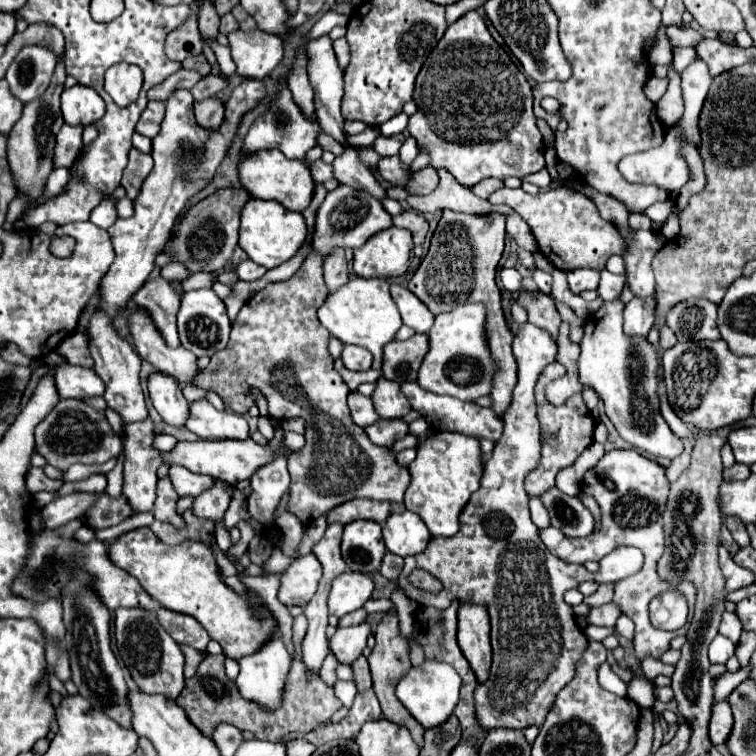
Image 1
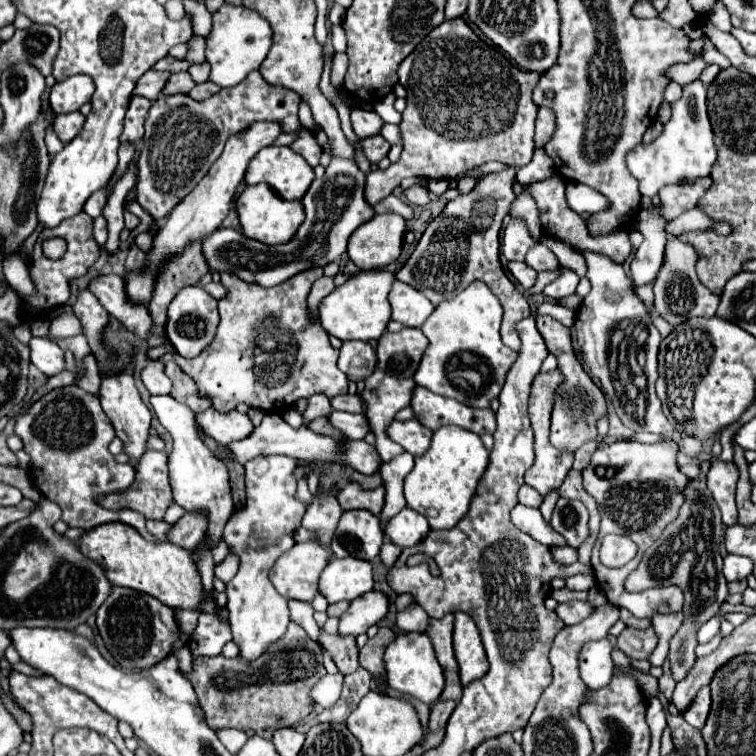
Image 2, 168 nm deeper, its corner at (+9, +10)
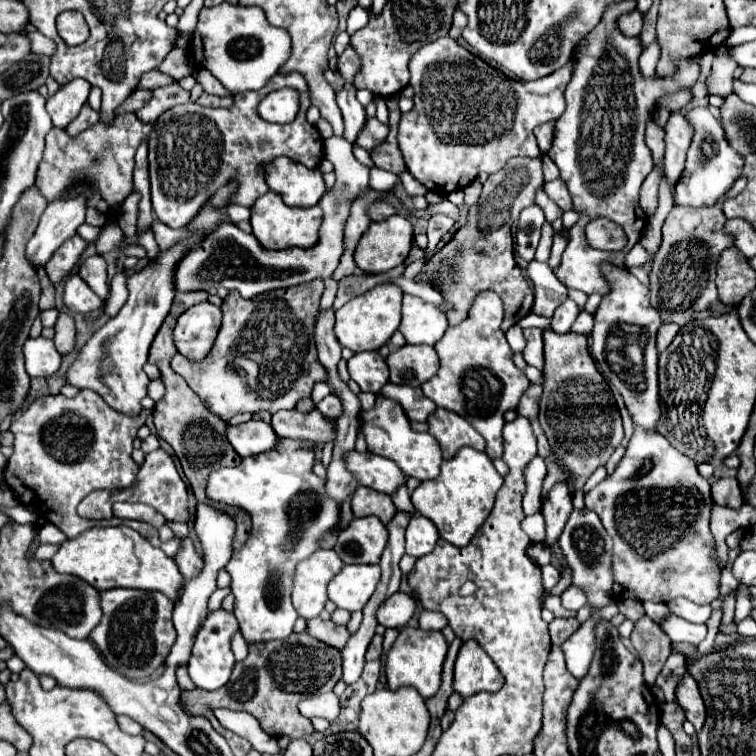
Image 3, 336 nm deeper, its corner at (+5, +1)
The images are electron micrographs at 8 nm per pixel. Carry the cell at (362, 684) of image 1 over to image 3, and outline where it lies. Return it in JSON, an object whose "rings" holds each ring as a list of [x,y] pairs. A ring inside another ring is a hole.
{"rings":[[[320,617],[306,621],[306,625],[308,625],[306,627],[308,635],[312,635],[332,647],[338,647],[338,649],[344,649],[346,641],[350,639],[350,631],[346,627],[338,627],[332,621],[322,621]]]}

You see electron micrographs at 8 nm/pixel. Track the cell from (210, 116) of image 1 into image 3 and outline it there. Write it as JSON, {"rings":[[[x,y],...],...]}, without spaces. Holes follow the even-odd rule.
{"rings":[[[202,93],[198,103],[204,105],[204,107],[230,107],[230,105],[234,105],[234,99],[232,97],[216,97],[216,95]]]}

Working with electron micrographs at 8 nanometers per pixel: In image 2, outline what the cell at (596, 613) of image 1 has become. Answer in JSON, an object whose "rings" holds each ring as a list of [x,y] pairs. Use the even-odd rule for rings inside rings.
{"rings":[[[568,602],[568,604],[558,604],[556,614],[560,616],[560,620],[564,624],[578,624],[580,620],[584,620],[586,616],[590,616],[592,606],[590,602]]]}

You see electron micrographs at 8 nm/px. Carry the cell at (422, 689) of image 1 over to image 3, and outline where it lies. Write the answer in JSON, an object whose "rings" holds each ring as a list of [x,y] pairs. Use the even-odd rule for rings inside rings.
{"rings":[[[404,627],[398,639],[392,643],[390,651],[386,653],[386,679],[388,689],[398,689],[404,685],[412,685],[420,691],[424,699],[434,697],[440,689],[440,675],[442,663],[448,651],[448,641],[442,631],[424,631],[420,627]]]}

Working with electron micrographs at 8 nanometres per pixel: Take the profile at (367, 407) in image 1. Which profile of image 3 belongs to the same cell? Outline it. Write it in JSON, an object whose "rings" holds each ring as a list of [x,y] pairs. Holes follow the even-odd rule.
{"rings":[[[328,395],[328,397],[324,397],[318,405],[318,411],[322,413],[322,415],[328,415],[328,417],[340,417],[340,413],[342,413],[342,403],[340,403],[340,399],[336,397],[336,395]]]}

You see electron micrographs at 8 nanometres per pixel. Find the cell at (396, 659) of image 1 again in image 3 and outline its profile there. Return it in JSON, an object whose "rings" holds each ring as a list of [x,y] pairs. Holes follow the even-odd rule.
{"rings":[[[374,635],[372,643],[370,643],[368,651],[366,651],[366,661],[374,661],[374,659],[378,659],[380,653],[382,653],[382,635]]]}

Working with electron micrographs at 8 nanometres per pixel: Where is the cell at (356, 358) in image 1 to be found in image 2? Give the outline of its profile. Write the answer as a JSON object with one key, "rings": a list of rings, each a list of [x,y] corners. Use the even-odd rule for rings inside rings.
{"rings":[[[346,340],[340,348],[338,368],[354,382],[366,380],[376,368],[376,354],[368,342]]]}

